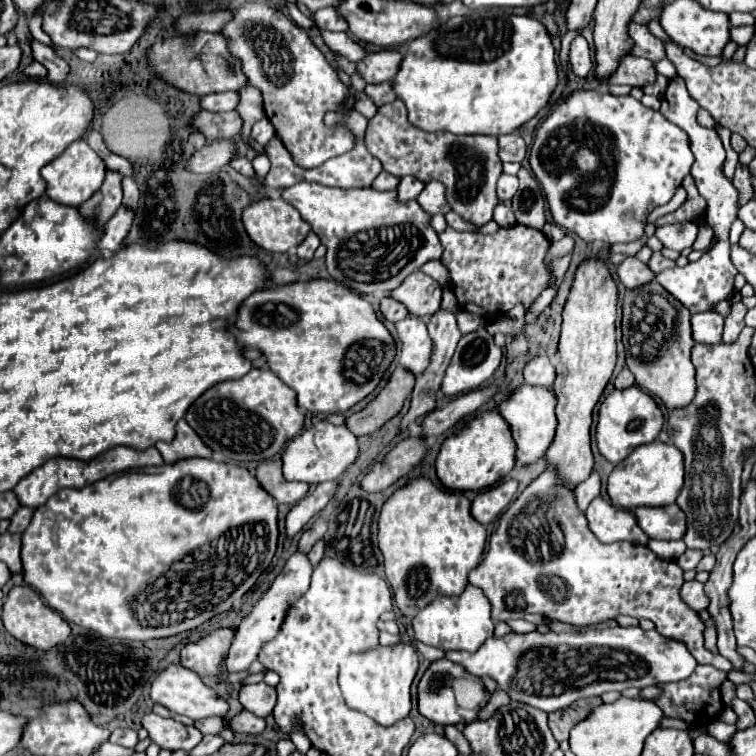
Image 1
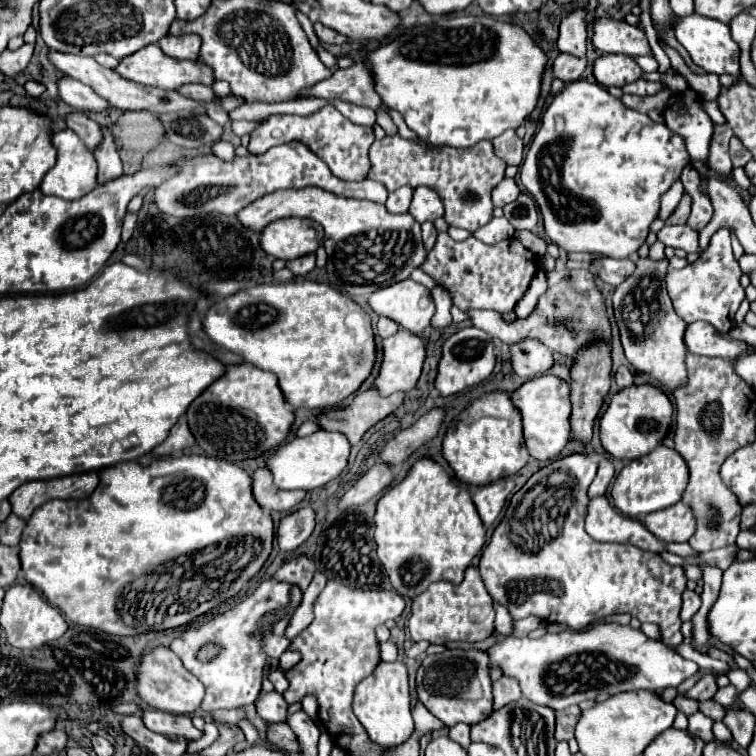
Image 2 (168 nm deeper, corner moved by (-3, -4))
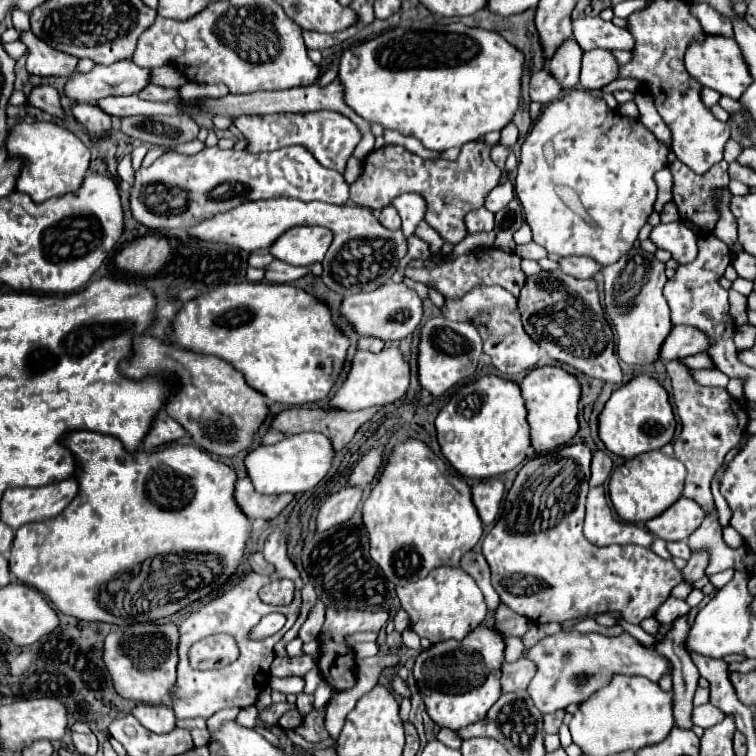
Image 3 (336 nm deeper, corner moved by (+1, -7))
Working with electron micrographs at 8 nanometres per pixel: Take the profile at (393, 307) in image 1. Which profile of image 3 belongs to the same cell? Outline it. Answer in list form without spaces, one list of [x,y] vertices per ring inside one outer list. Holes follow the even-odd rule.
[[[359,338],[357,342],[357,350],[369,350],[369,352],[379,352],[383,350],[383,340],[377,340],[377,338]]]

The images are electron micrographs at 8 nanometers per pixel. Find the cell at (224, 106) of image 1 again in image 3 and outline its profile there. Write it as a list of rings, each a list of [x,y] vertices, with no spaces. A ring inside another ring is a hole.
[[[145,86],[145,90],[139,90],[137,92],[139,98],[145,98],[145,100],[173,100],[177,98],[177,90],[175,88],[161,88],[161,86]]]

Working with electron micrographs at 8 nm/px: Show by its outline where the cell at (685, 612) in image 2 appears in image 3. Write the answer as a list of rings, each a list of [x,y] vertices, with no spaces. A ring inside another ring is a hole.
[[[667,598],[667,600],[657,608],[655,620],[661,622],[661,624],[671,624],[677,616],[687,614],[689,610],[691,610],[691,608],[687,606],[685,600],[679,600],[679,598]]]

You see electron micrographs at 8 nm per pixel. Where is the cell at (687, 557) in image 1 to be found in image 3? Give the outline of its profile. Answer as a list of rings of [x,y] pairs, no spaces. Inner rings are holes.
[[[727,569],[715,574],[715,576],[709,576],[709,582],[715,586],[717,590],[723,588],[731,578],[733,578],[735,570]]]

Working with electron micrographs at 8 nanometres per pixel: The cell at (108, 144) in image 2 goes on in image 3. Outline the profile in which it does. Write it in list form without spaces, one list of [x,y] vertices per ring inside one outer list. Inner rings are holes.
[[[75,104],[73,116],[91,134],[105,134],[111,128],[111,116],[105,114],[97,104]]]

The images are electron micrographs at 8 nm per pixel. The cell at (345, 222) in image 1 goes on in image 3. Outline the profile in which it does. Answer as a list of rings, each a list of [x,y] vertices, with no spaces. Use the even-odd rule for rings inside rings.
[[[279,198],[279,200],[265,200],[265,202],[245,202],[233,210],[221,212],[207,222],[199,222],[197,226],[189,226],[187,234],[201,240],[201,242],[215,242],[215,244],[227,244],[227,246],[237,246],[245,252],[255,252],[261,248],[269,248],[283,232],[287,232],[293,226],[325,226],[333,232],[333,244],[325,256],[323,268],[325,274],[321,276],[325,286],[331,290],[347,296],[347,294],[359,294],[359,292],[373,292],[377,286],[383,286],[391,282],[391,276],[395,272],[395,264],[407,254],[407,238],[403,236],[401,230],[387,230],[385,226],[379,224],[379,220],[373,216],[371,210],[365,210],[361,206],[345,204],[345,206],[335,206],[335,204],[325,204],[325,202],[301,202],[293,198]]]

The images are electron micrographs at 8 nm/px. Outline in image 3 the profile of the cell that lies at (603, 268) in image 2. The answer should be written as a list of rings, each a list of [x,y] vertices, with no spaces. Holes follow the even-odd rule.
[[[569,256],[569,258],[559,258],[559,270],[573,278],[593,278],[599,274],[601,266],[591,258]]]

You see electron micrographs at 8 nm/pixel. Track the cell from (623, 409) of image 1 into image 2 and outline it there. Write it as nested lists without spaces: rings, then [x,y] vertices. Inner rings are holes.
[[[631,385],[613,395],[605,415],[601,417],[601,443],[607,453],[619,461],[633,461],[653,451],[669,431],[673,405],[667,395],[651,385]]]

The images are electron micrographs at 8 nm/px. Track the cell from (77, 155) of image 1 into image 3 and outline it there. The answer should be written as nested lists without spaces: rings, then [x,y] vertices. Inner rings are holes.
[[[19,122],[9,130],[7,136],[7,154],[9,158],[21,158],[23,168],[17,176],[15,190],[29,194],[33,202],[45,202],[53,196],[63,196],[75,192],[87,172],[89,166],[89,150],[87,146],[67,128],[51,124],[51,122]]]

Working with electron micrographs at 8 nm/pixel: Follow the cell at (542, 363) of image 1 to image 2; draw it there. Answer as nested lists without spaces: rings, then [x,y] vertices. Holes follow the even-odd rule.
[[[527,339],[519,345],[511,345],[511,361],[521,379],[533,379],[545,375],[553,367],[553,353],[543,343]]]

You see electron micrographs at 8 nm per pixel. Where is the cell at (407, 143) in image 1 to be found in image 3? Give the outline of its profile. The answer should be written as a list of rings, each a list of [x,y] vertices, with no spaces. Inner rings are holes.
[[[469,142],[461,148],[457,160],[423,160],[403,146],[383,146],[367,156],[361,178],[351,184],[351,200],[369,210],[381,210],[399,194],[421,194],[427,202],[425,222],[433,226],[447,244],[459,244],[467,236],[463,216],[483,206],[485,196],[497,186],[501,176],[501,170],[489,158],[489,150],[483,142]]]

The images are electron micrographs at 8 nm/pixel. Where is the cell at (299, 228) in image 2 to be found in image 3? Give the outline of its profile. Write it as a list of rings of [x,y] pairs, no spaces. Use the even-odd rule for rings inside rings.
[[[299,226],[287,230],[269,250],[275,258],[293,266],[311,266],[325,258],[333,242],[329,228],[321,226]]]

